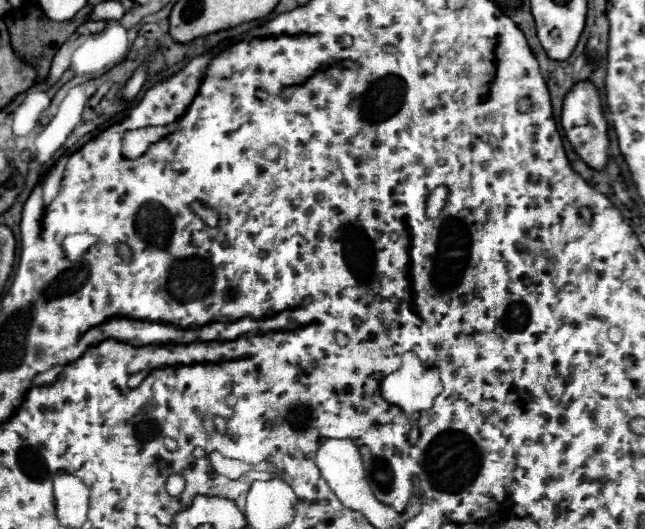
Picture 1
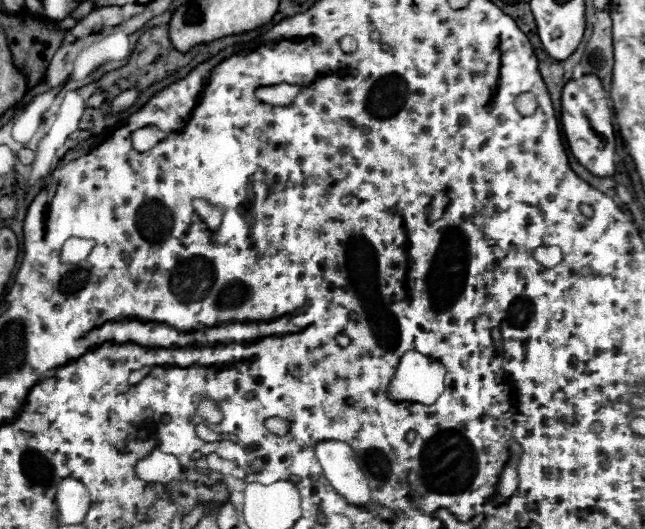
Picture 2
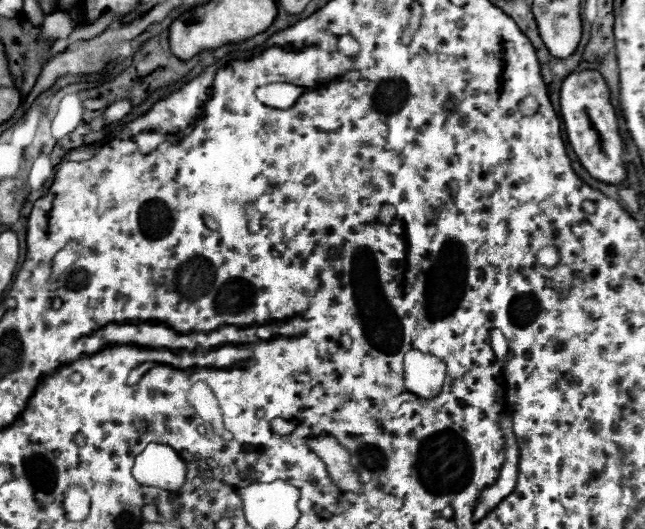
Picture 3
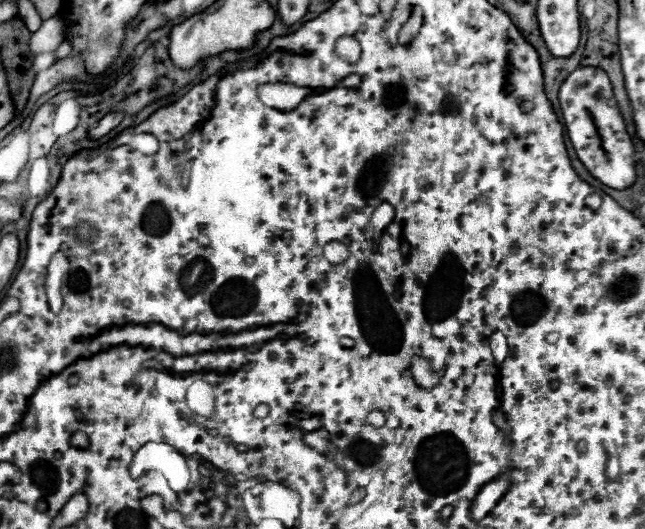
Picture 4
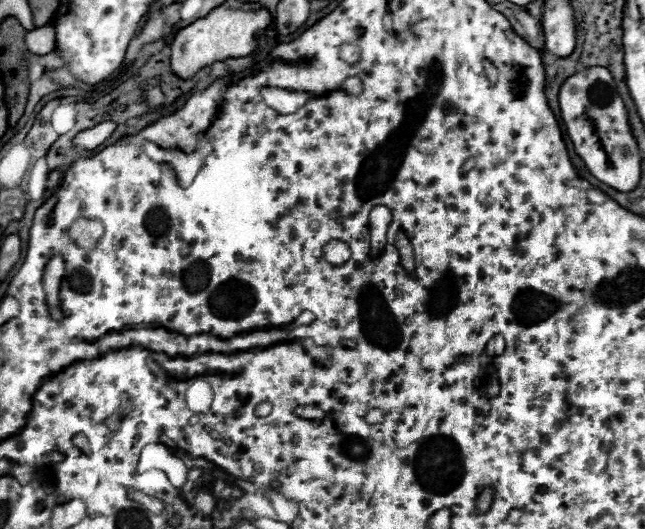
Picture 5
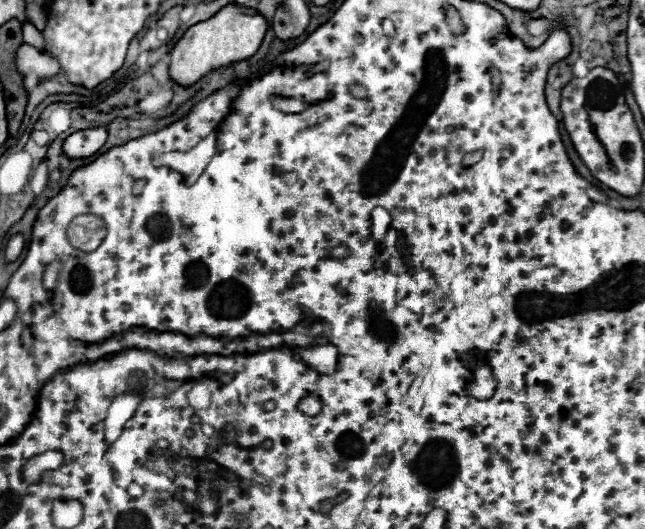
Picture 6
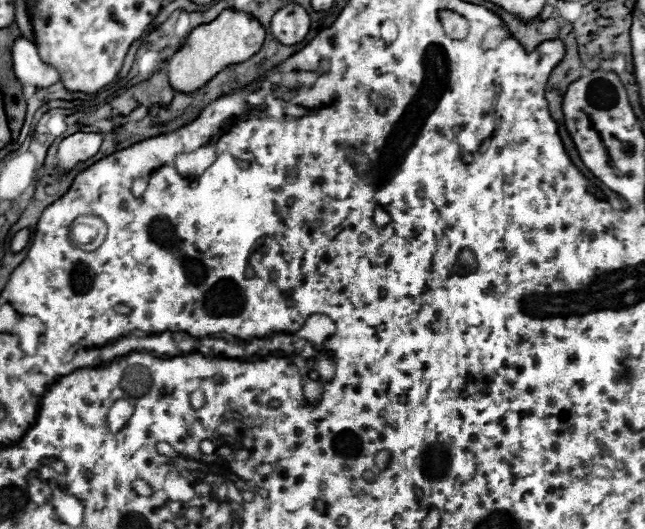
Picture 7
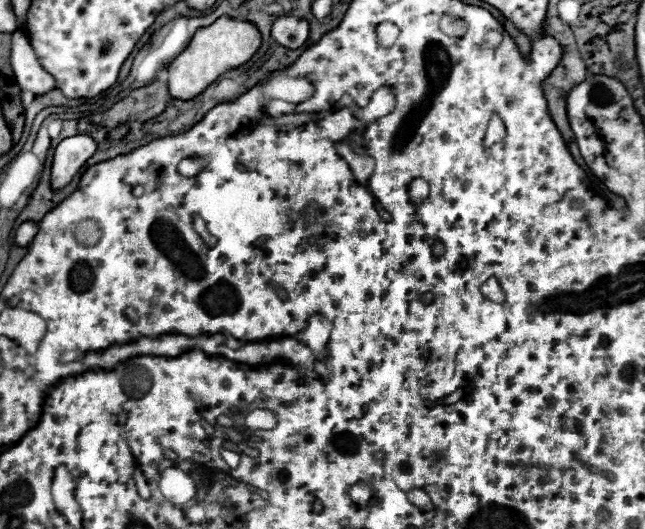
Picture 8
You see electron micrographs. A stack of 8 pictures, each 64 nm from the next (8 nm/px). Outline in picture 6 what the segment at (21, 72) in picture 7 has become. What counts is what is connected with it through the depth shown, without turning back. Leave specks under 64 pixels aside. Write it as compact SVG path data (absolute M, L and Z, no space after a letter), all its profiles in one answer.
M22 44L22 48L18 50L18 70L28 76L28 74L38 74L40 80L46 80L50 76L54 76L54 72L60 72L60 62L54 56L42 54L36 48Z

